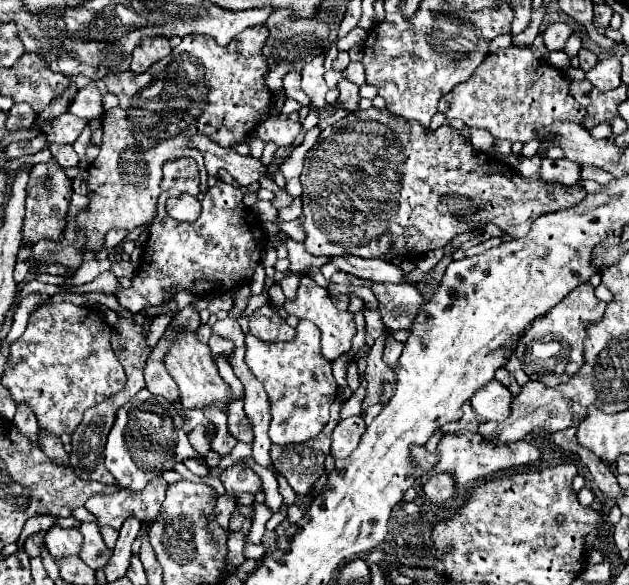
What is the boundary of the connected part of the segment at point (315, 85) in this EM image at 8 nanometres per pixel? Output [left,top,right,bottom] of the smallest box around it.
[301,55,327,132]

